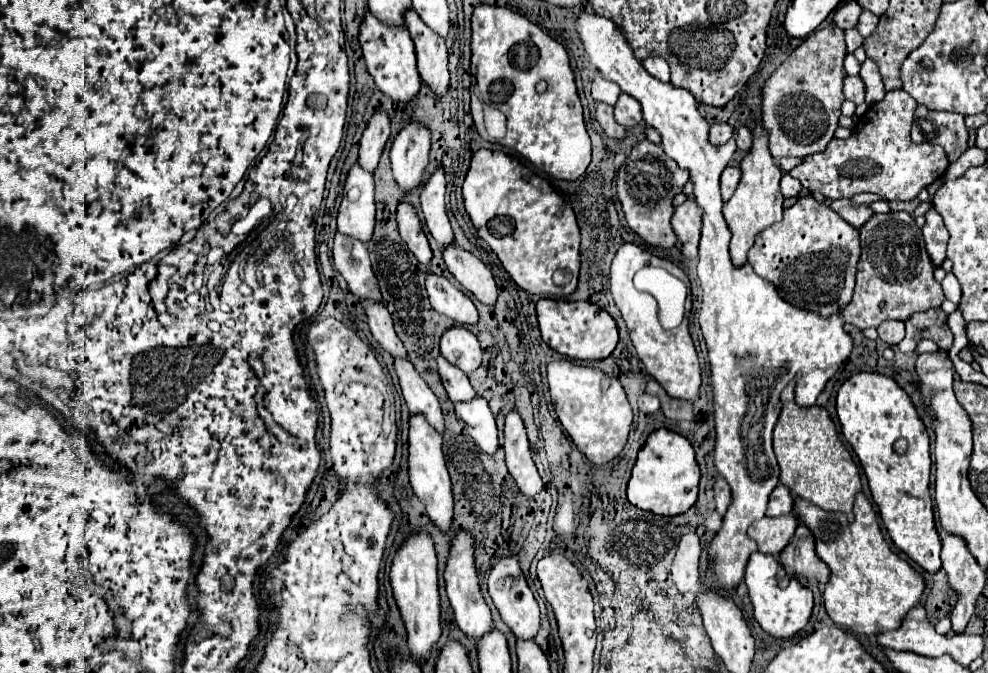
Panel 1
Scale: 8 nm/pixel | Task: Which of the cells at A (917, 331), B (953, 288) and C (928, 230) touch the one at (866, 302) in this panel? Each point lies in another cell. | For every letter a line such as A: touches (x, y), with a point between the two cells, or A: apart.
A: touches (921, 311)
B: touches (943, 291)
C: touches (926, 249)

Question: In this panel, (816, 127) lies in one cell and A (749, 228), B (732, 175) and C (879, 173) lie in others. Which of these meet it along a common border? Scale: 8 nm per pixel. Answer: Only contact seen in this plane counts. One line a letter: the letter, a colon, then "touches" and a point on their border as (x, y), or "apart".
A: touches (768, 139)
B: apart
C: touches (819, 151)

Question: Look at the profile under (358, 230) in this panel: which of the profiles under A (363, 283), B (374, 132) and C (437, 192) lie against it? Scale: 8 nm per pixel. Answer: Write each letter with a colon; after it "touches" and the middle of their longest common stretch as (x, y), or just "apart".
A: touches (352, 236)
B: touches (364, 167)
C: apart

